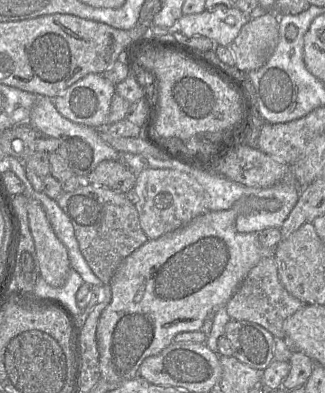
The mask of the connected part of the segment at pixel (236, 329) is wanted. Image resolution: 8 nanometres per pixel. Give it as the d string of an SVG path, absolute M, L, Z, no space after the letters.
M230 320L224 328L233 356L242 363L264 371L274 360L274 336L264 327L249 321Z

